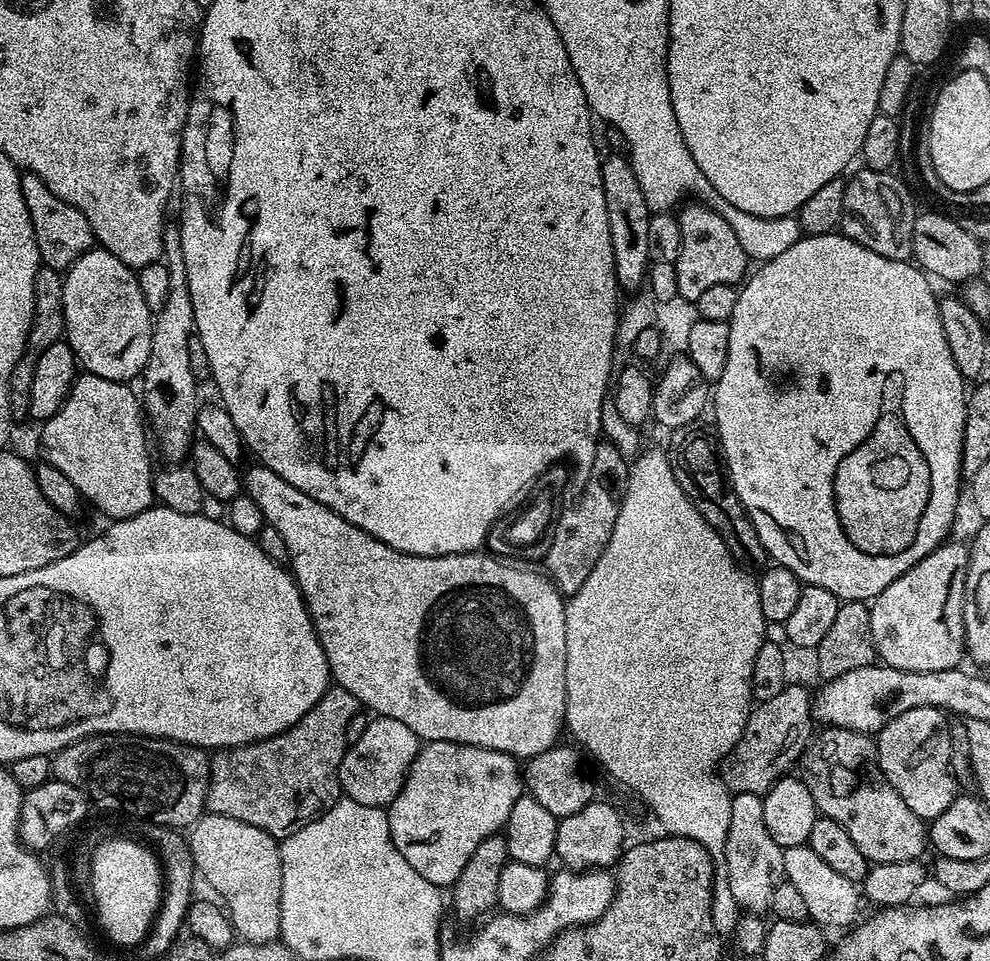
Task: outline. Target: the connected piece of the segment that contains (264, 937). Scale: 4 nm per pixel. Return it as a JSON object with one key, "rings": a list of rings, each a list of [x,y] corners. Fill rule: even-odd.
{"rings":[[[205,814],[191,825],[190,843],[192,847],[193,862],[195,864],[195,871],[217,892],[215,895],[222,901],[223,907],[226,909],[228,918],[232,922],[233,933],[241,941],[248,941],[254,944],[271,944],[279,937],[280,934],[280,903],[282,902],[282,858],[280,857],[280,845],[277,837],[271,836],[266,830],[258,830],[258,826],[250,826],[250,822],[238,822],[238,818],[226,818],[225,816],[213,816]]]}

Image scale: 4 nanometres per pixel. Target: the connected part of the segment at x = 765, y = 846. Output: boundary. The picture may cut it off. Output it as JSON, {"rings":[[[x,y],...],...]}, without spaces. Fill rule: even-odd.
{"rings":[[[735,793],[732,798],[732,809],[730,810],[730,830],[726,834],[726,846],[724,847],[724,859],[722,867],[728,875],[730,894],[734,894],[734,900],[739,909],[748,914],[760,914],[767,909],[770,902],[770,894],[774,894],[774,886],[780,883],[784,870],[784,854],[770,838],[770,830],[766,830],[766,817],[763,816],[764,797],[758,794]]]}

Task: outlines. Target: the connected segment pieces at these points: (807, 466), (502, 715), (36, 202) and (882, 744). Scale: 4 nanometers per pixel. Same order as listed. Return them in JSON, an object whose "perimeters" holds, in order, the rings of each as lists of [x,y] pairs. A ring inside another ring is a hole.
{"perimeters":[[[[828,232],[825,236],[801,235],[800,240],[794,242],[794,246],[790,246],[790,250],[785,250],[784,253],[778,254],[778,258],[763,261],[757,268],[760,269],[757,272],[755,269],[743,281],[742,287],[736,293],[734,314],[731,320],[728,321],[730,351],[726,354],[726,370],[722,370],[722,378],[718,378],[714,382],[714,404],[716,400],[716,425],[714,425],[714,431],[720,441],[720,451],[724,454],[727,479],[734,486],[742,506],[748,512],[750,522],[754,526],[762,546],[779,567],[790,570],[805,585],[813,584],[814,586],[825,587],[840,602],[849,600],[871,602],[875,600],[878,594],[882,594],[882,590],[886,590],[886,586],[890,586],[890,582],[894,582],[894,578],[906,574],[906,570],[910,570],[910,566],[914,566],[922,558],[926,558],[926,554],[934,551],[939,544],[945,543],[949,539],[948,531],[951,530],[952,523],[956,520],[956,503],[960,500],[960,482],[962,483],[960,459],[962,458],[966,381],[950,354],[950,346],[946,346],[946,334],[942,334],[937,293],[932,293],[932,288],[928,285],[929,277],[915,263],[907,260],[882,258],[882,254],[874,254],[874,250],[866,250],[866,246],[858,246],[858,242],[854,242],[836,232]]],[[[256,462],[253,465],[249,472],[243,473],[243,491],[250,498],[254,498],[254,502],[258,502],[258,510],[262,510],[267,527],[276,528],[278,534],[286,538],[290,571],[296,577],[296,584],[304,596],[304,604],[312,616],[316,636],[320,639],[320,645],[328,659],[331,679],[339,687],[350,690],[350,694],[354,694],[354,698],[359,700],[365,709],[369,708],[367,709],[369,713],[377,717],[396,718],[403,725],[410,726],[414,734],[424,742],[430,740],[458,742],[479,748],[502,750],[517,758],[537,756],[542,754],[542,750],[557,747],[559,740],[556,739],[560,736],[560,728],[562,732],[565,727],[566,654],[568,653],[564,613],[566,600],[543,571],[531,572],[530,569],[524,568],[528,566],[505,562],[484,550],[445,556],[411,556],[399,552],[366,534],[358,526],[346,522],[337,512],[322,506],[322,502],[310,498],[310,494],[302,494],[298,486],[290,486],[286,478],[274,474],[274,470],[270,470],[265,464]]],[[[24,172],[20,178],[22,198],[26,202],[26,210],[30,214],[30,222],[34,226],[34,238],[38,242],[38,254],[43,267],[66,270],[82,254],[94,247],[94,237],[90,222],[86,222],[86,214],[70,202],[62,202],[48,189],[33,172]]],[[[915,708],[889,720],[875,737],[876,760],[884,777],[898,790],[910,810],[925,822],[938,818],[958,795],[956,775],[950,772],[949,721],[938,708]]]]}

